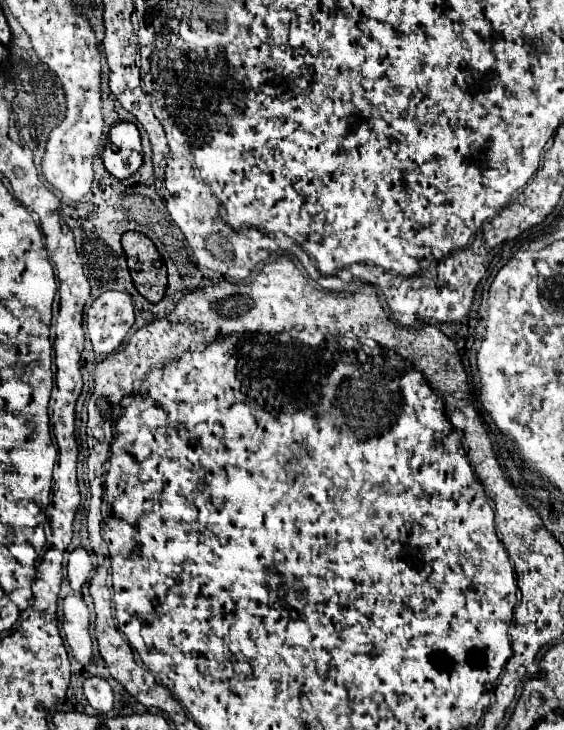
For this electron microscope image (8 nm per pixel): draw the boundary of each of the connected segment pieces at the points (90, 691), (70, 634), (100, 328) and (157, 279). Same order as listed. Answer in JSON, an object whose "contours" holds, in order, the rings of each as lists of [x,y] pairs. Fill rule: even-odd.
{"contours":[[[[92,676],[84,682],[84,694],[90,702],[90,706],[102,714],[110,712],[112,706],[114,706],[114,694],[112,694],[112,688],[110,684],[100,678],[100,676]]],[[[68,594],[64,598],[62,628],[66,640],[78,662],[90,662],[92,638],[90,638],[90,610],[80,594]]],[[[126,292],[100,294],[86,312],[86,328],[96,356],[112,354],[134,324],[132,298]]],[[[126,232],[122,248],[136,290],[150,302],[162,300],[166,292],[166,266],[152,240],[140,232]]]]}

